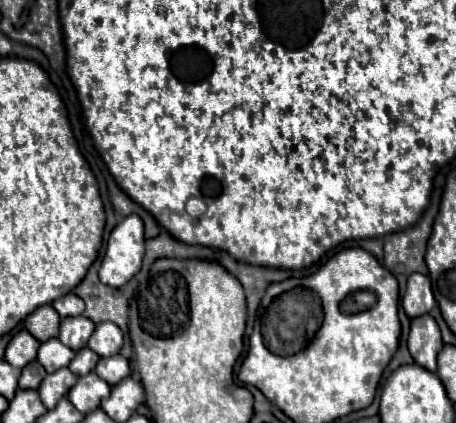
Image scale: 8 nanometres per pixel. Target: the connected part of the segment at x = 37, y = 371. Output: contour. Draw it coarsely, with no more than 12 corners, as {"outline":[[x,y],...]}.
{"outline":[[37,360],[21,370],[19,388],[37,390],[45,368]]}

